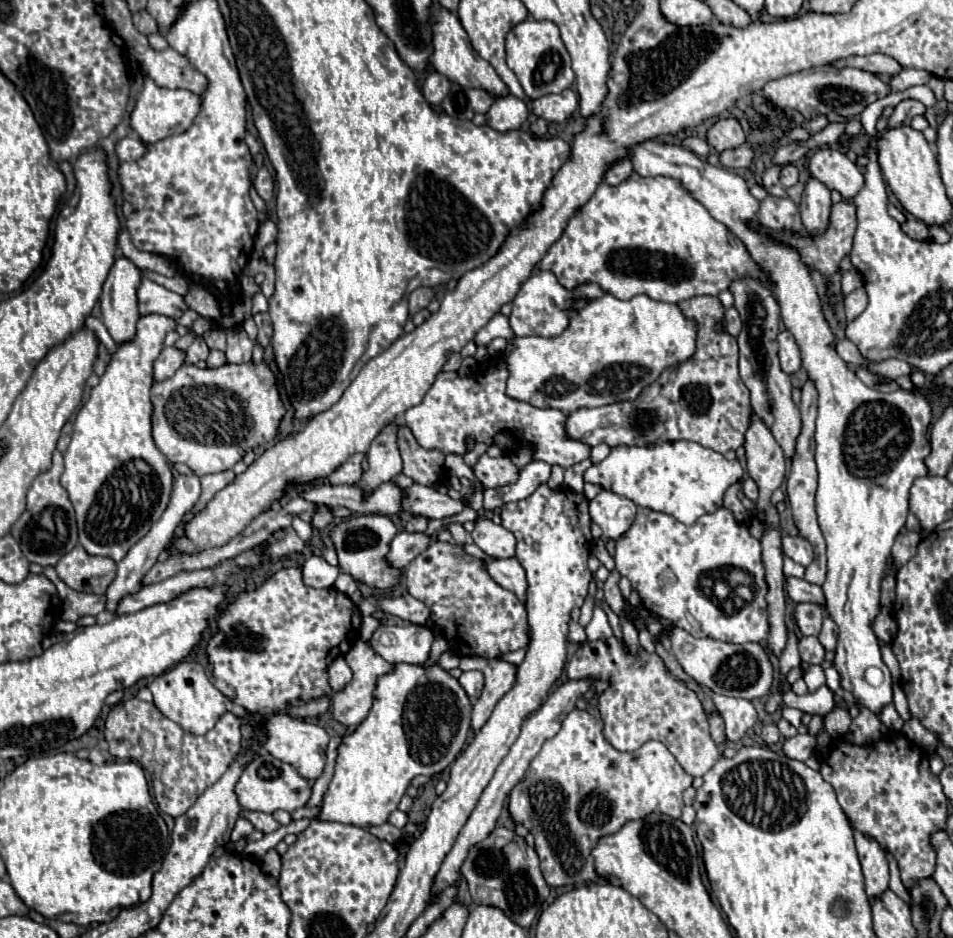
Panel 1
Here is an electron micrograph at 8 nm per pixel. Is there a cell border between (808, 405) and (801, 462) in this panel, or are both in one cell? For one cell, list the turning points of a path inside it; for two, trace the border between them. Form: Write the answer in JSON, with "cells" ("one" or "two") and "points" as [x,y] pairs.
{"cells":"one","points":[[807,432]]}

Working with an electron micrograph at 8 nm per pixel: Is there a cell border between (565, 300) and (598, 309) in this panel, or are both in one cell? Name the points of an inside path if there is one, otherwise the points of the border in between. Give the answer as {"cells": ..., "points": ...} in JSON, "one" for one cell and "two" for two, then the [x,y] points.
{"cells":"two","points":[[587,302],[602,297],[602,295],[605,292]]}

